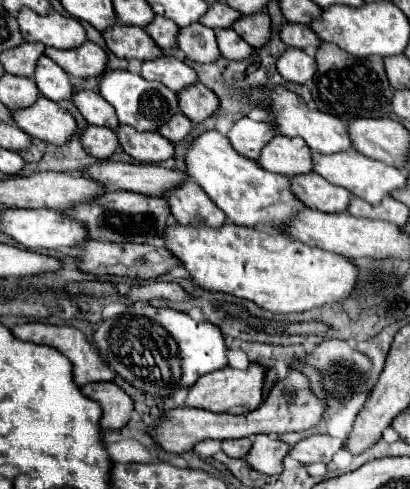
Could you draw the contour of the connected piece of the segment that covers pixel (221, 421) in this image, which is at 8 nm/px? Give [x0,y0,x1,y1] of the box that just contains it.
[156,370,324,452]

